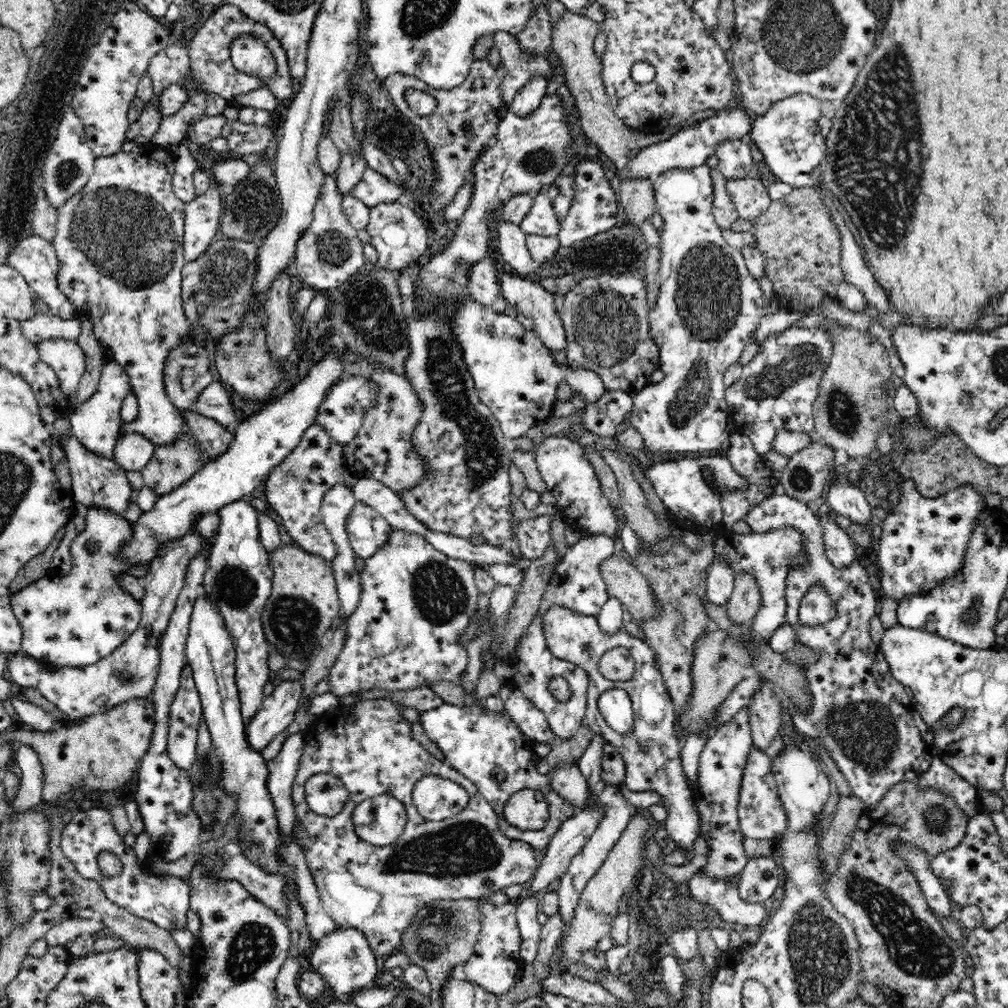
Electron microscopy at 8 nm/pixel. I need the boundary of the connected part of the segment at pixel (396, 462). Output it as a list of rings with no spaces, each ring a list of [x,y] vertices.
[[[350,350],[343,353],[341,362],[346,377],[364,376],[375,382],[379,389],[377,404],[365,413],[362,427],[343,448],[346,469],[356,479],[374,478],[398,494],[406,488],[416,486],[424,472],[409,444],[409,435],[412,434],[413,428],[416,428],[422,409],[409,381],[404,375],[396,375],[390,369],[368,363]]]

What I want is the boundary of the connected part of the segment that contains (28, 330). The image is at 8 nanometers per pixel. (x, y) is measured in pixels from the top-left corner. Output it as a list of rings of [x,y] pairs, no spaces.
[[[37,312],[32,318],[20,321],[20,329],[25,338],[35,344],[57,337],[77,340],[81,331],[81,321],[79,317],[63,319],[50,313]]]

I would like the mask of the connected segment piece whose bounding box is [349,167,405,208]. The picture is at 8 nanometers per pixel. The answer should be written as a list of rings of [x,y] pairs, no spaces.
[[[369,167],[363,172],[360,182],[357,182],[349,192],[370,208],[380,202],[388,204],[399,201],[405,195],[402,185],[396,185],[386,175]]]

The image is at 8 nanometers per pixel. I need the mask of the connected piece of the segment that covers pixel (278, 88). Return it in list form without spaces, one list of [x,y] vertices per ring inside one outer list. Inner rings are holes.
[[[232,5],[216,9],[212,16],[197,30],[188,47],[191,64],[191,72],[189,74],[190,84],[194,84],[196,86],[195,90],[199,90],[200,92],[222,96],[222,98],[226,99],[229,106],[235,106],[232,102],[234,102],[236,96],[252,92],[260,88],[264,83],[268,85],[274,96],[280,100],[288,99],[294,94],[293,78],[289,76],[288,72],[288,61],[285,60],[284,49],[278,44],[276,37],[272,36],[272,32],[269,32],[268,28],[265,28],[264,25],[256,21],[250,21],[240,10],[234,8]],[[241,34],[256,35],[256,37],[266,43],[266,46],[274,54],[277,69],[276,74],[270,80],[260,80],[255,76],[240,72],[233,65],[231,61],[231,44]]]

